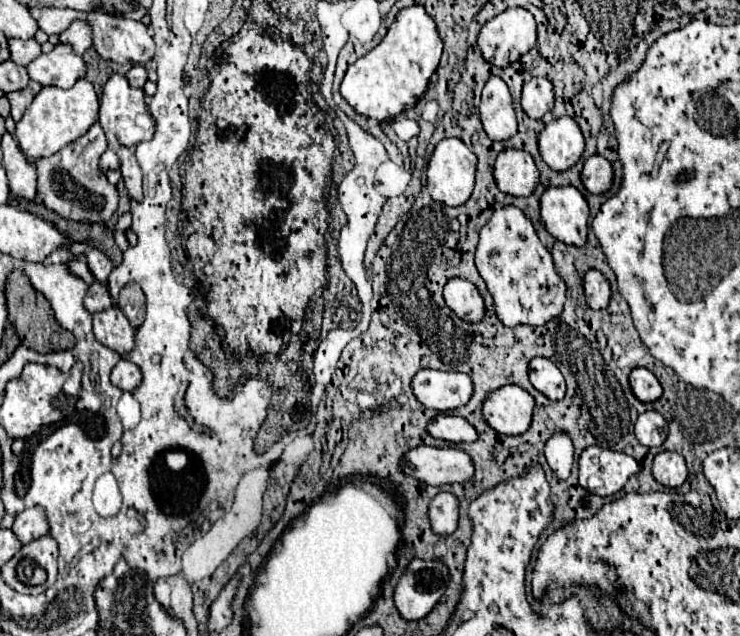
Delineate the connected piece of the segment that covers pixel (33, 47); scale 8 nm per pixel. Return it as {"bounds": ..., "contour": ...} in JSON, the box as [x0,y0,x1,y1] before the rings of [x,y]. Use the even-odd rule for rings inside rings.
{"bounds":[8,39,42,65],"contour":[[[10,39],[8,41],[8,49],[12,53],[12,61],[18,65],[28,65],[30,61],[34,61],[42,51],[40,45],[34,39]]]}

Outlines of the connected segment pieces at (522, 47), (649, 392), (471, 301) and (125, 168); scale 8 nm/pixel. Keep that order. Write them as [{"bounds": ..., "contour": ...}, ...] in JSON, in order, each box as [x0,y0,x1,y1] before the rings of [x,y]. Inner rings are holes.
[{"bounds":[478,7,536,67],"contour":[[[512,7],[490,19],[480,35],[478,47],[494,67],[506,67],[518,61],[536,45],[534,15],[522,7]]]},{"bounds":[628,367,662,403],"contour":[[[644,367],[634,369],[628,375],[628,381],[630,381],[632,393],[642,403],[654,403],[662,395],[662,387],[660,387],[658,379],[648,369],[644,369]]]},{"bounds":[444,279,484,321],"contour":[[[448,279],[444,285],[446,305],[464,321],[482,321],[484,301],[478,289],[466,279]]]},{"bounds":[120,157,142,201],"contour":[[[136,157],[122,161],[120,171],[122,171],[122,179],[124,179],[124,185],[130,193],[130,197],[140,201],[142,199],[142,169],[140,169]]]}]

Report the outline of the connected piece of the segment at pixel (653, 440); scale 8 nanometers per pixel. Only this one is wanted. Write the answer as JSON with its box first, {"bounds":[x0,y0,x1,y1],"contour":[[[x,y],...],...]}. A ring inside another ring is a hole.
{"bounds":[634,411,668,447],"contour":[[[644,411],[636,425],[634,425],[634,435],[636,439],[646,445],[646,447],[662,447],[664,439],[668,433],[668,425],[666,419],[658,413],[658,411]]]}

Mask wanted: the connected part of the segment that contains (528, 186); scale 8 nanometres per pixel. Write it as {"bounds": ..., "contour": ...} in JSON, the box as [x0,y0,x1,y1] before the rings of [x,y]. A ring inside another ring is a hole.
{"bounds":[494,149,538,195],"contour":[[[504,149],[494,163],[494,181],[498,189],[508,195],[532,195],[538,183],[538,169],[532,155],[520,149]]]}

